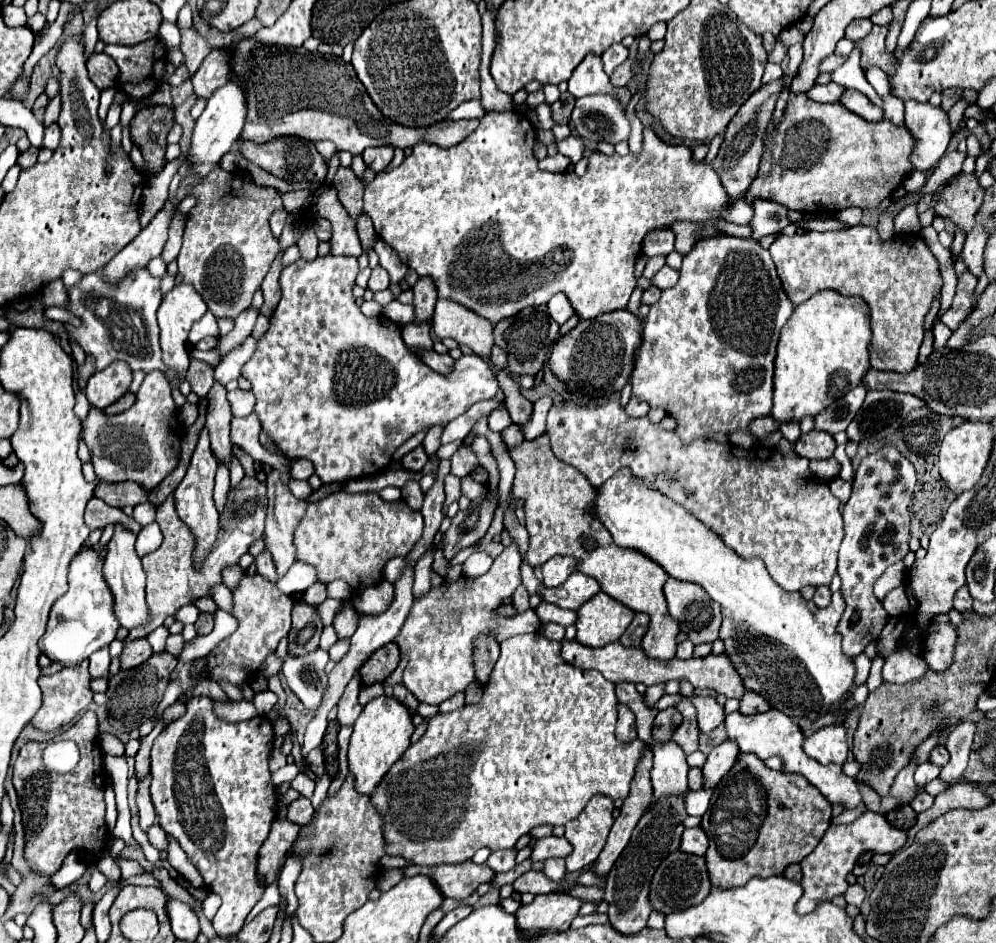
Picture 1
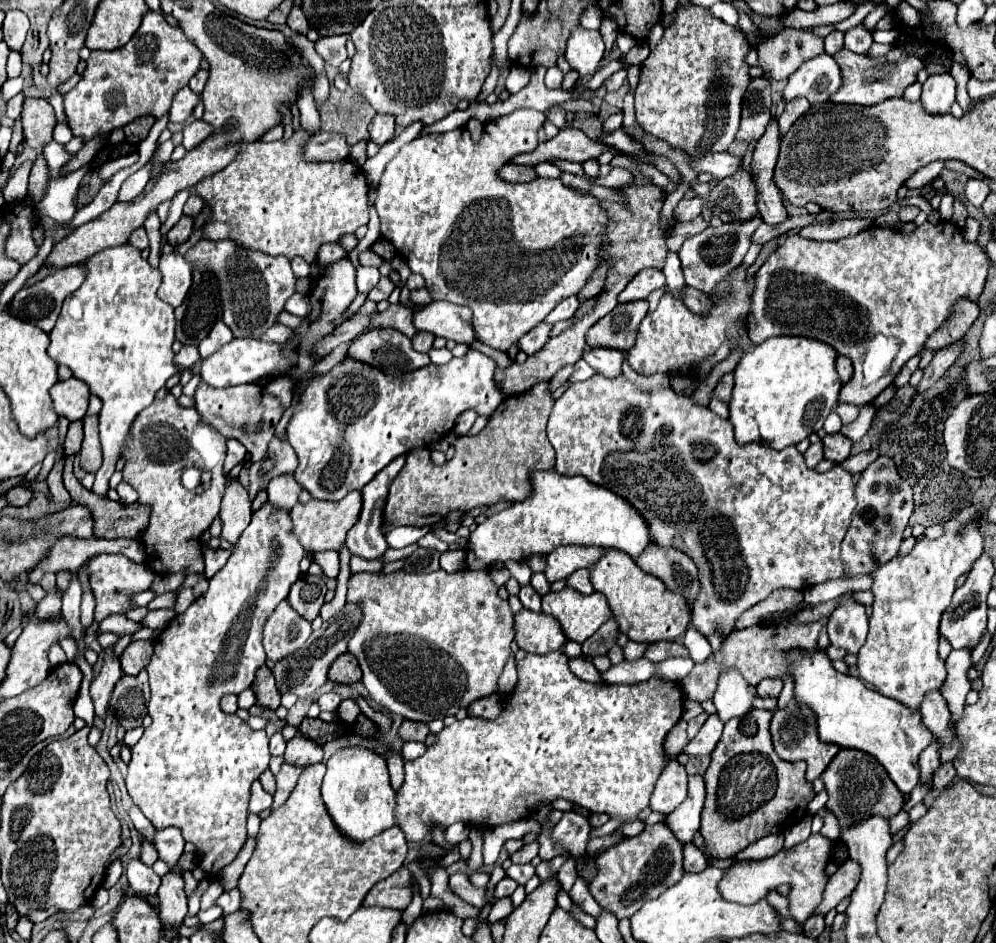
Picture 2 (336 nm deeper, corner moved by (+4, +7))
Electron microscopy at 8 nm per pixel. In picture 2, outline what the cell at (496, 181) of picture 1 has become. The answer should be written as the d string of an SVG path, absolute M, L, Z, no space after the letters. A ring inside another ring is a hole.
M516 110L512 114L506 114L502 118L496 118L488 124L484 124L484 134L482 140L478 144L472 142L470 132L466 128L460 130L452 130L452 132L444 132L444 134L428 134L428 136L418 136L414 138L410 144L402 146L398 156L392 158L382 174L382 180L378 184L378 198L376 198L376 210L380 216L380 224L382 224L382 236L394 244L394 248L398 250L398 254L408 262L410 270L424 276L426 280L426 288L432 294L434 300L448 300L452 304L460 304L460 306L468 306L472 310L472 328L474 328L474 336L476 340L480 340L482 344L494 348L494 350L502 350L506 352L512 344L516 344L526 332L530 332L534 326L538 326L546 314L550 314L550 310L564 300L570 294L578 294L582 290L582 286L588 282L590 274L598 268L598 262L602 260L598 254L602 252L602 240L604 240L604 228L608 226L608 214L600 208L598 200L590 194L582 194L576 192L568 186L564 186L560 180L552 180L552 178L534 178L530 182L524 184L510 184L510 182L502 182L498 178L498 168L502 168L512 156L520 154L520 152L532 152L538 146L538 130L542 128L546 120L544 112L538 110Z

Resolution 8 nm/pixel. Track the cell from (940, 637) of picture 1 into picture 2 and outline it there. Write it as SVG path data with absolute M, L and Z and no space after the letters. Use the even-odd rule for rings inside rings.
M934 740L922 754L920 754L920 782L932 790L932 776L940 766L938 760L938 740Z

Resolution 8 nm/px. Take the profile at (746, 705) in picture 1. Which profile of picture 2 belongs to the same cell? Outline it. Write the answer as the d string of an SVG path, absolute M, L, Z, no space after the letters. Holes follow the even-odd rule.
M766 678L756 686L756 690L758 690L758 696L762 696L762 698L766 698L766 696L778 698L778 694L782 690L782 680L780 678Z

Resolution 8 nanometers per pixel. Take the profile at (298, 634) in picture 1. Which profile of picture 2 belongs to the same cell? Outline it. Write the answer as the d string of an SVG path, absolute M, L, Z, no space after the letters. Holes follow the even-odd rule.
M304 574L300 576L292 588L290 588L290 604L292 608L302 616L306 618L308 622L312 622L318 614L320 614L320 608L324 604L324 596L326 596L326 584L320 576L310 576L310 574Z

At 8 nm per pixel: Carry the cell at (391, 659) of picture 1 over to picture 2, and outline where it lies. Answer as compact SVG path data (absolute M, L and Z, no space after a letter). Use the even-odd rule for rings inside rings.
M350 652L338 656L338 658L334 660L334 664L330 666L330 670L328 670L328 680L330 680L330 682L354 684L354 682L360 682L360 678L362 678L360 666L358 666L356 658L354 658Z

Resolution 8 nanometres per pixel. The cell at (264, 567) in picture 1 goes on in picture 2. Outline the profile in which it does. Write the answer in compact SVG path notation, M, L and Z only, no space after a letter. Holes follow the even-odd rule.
M278 476L268 484L268 502L274 508L290 510L298 502L302 486L294 480L294 476Z

